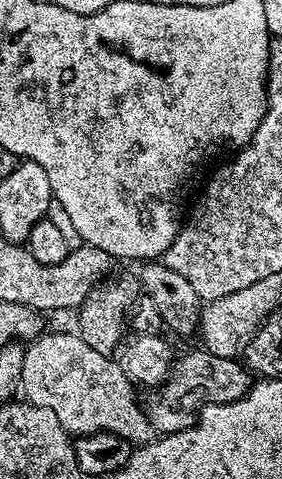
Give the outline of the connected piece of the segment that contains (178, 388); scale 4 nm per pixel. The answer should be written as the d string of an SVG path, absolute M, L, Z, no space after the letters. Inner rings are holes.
M198 349L183 356L178 355L169 365L168 374L158 390L148 393L150 395L147 402L145 398L148 418L158 433L165 434L170 431L169 420L173 416L171 402L175 401L177 397L185 396L189 392L204 390L210 403L229 403L243 397L252 385L253 380L249 370L238 359L221 357L206 349Z

